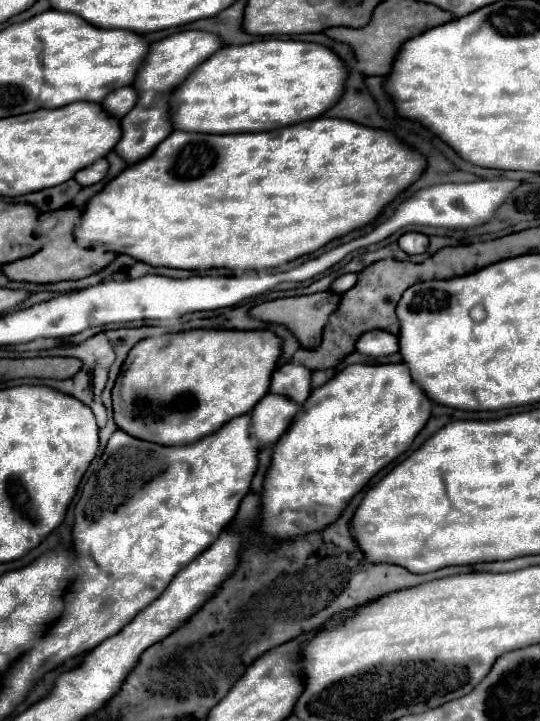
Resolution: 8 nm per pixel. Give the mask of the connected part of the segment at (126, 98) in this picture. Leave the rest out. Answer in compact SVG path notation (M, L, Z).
M124 86L110 92L102 102L104 110L108 110L116 118L128 114L128 108L132 108L132 104L136 104L136 88L132 86Z

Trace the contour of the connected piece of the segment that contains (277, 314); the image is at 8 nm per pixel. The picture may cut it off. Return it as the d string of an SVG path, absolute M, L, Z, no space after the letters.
M318 292L318 294L310 294L310 296L294 296L294 298L280 298L280 300L272 300L272 302L264 302L258 304L250 310L250 316L262 322L270 322L270 324L282 324L286 326L294 338L300 342L302 348L318 348L320 346L320 338L322 338L322 328L328 322L328 316L336 310L340 302L340 294L334 292Z

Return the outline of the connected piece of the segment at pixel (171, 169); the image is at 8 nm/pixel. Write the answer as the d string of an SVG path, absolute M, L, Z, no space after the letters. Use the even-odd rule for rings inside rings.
M314 118L308 122L300 122L294 126L278 128L272 132L258 132L258 134L198 134L198 132L184 132L174 130L168 140L164 140L152 156L146 160L140 160L138 164L132 164L122 170L120 176L110 180L106 188L90 198L82 220L76 230L76 238L86 248L96 250L112 250L116 254L128 254L140 262L152 264L152 266L168 266L168 268L184 268L184 270L204 270L204 268L232 268L232 270L264 270L264 268L276 268L280 264L286 264L290 260L296 260L304 254L312 254L318 248L326 246L328 242L354 232L362 226L372 224L384 206L394 202L408 186L412 186L426 170L428 160L426 156L398 140L394 134L368 128L362 124L356 124L352 120L344 118Z

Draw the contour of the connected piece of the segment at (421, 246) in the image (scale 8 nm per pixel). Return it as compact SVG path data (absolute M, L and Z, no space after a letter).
M406 232L404 236L400 236L398 244L400 244L400 248L402 248L406 254L424 254L430 242L428 242L428 236L426 236L426 234Z

